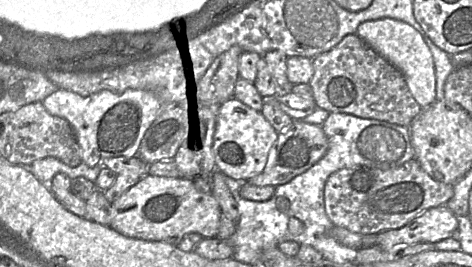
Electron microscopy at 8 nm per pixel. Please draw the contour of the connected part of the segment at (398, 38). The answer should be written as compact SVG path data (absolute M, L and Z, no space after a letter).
M390 18L366 21L356 34L404 76L408 88L422 108L436 101L436 74L432 52L420 33L411 25Z

